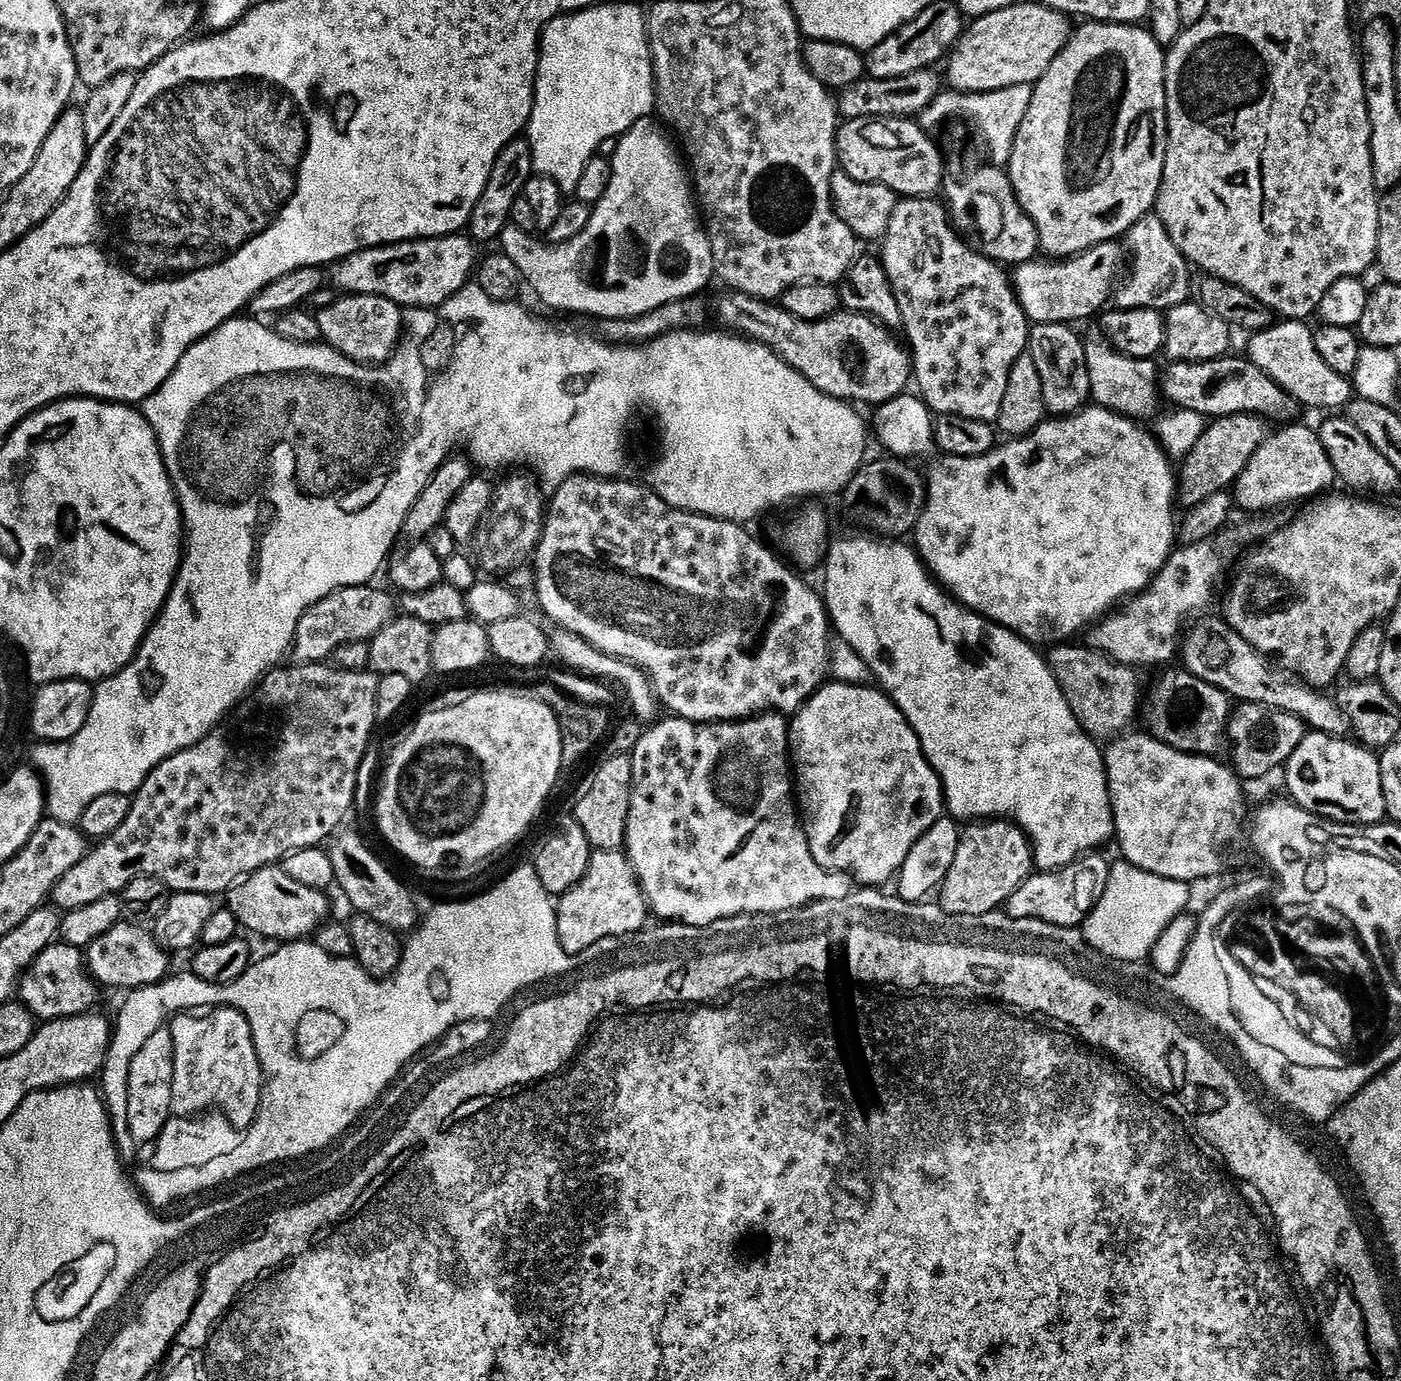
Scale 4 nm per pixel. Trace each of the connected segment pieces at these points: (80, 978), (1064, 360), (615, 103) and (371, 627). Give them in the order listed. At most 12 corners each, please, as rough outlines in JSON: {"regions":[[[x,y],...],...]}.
{"regions":[[[57,942],[24,971],[37,1021],[91,1013],[98,985],[81,949]],[[1033,323],[1027,355],[1053,417],[1089,403],[1075,327]],[[597,3],[540,37],[526,139],[571,194],[656,106],[648,22]],[[376,586],[340,588],[304,611],[296,664],[371,641],[393,619]]]}

